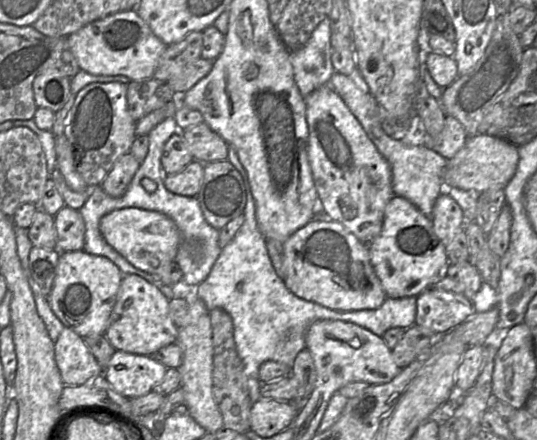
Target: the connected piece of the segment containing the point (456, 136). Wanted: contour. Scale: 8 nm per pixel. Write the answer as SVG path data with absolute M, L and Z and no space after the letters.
M445 115L444 127L440 134L433 137L427 134L423 136L424 145L447 160L460 150L466 140L467 134L463 125L451 115Z

